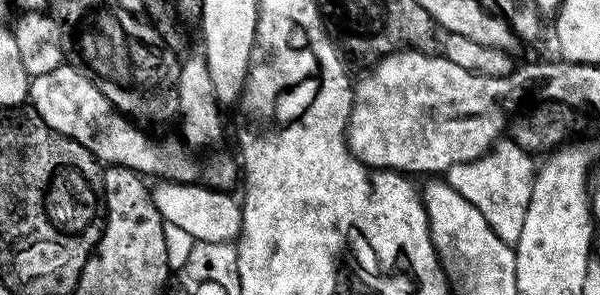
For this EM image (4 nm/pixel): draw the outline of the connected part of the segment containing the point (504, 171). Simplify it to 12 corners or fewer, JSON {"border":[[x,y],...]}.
{"border":[[513,140],[444,178],[500,240],[524,228],[536,162]]}

